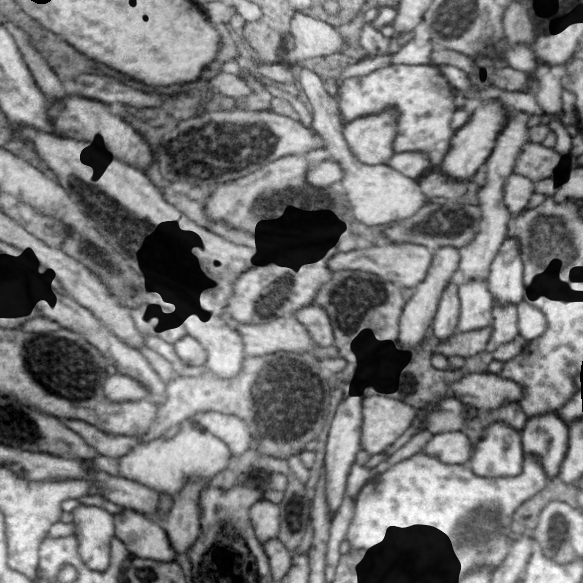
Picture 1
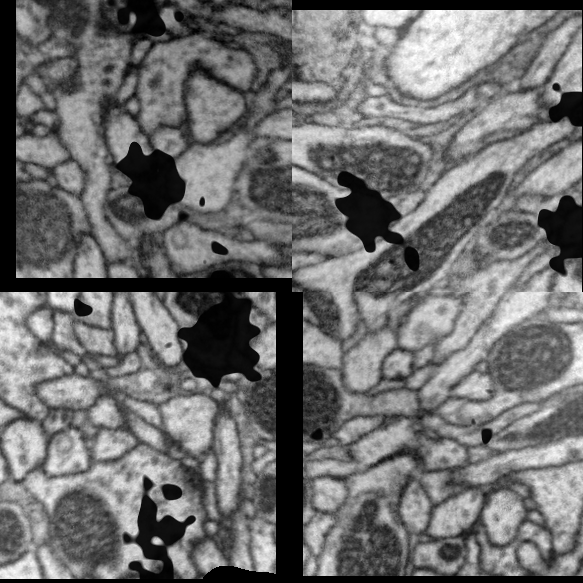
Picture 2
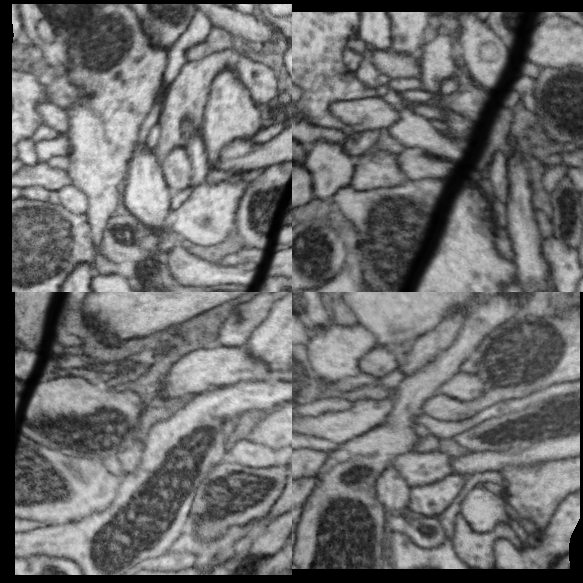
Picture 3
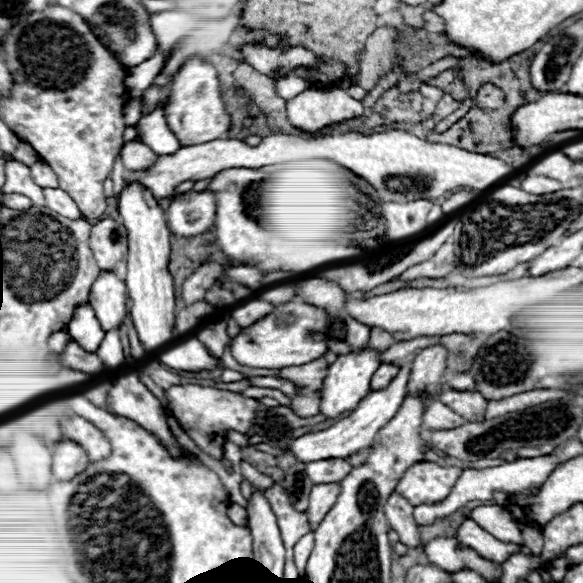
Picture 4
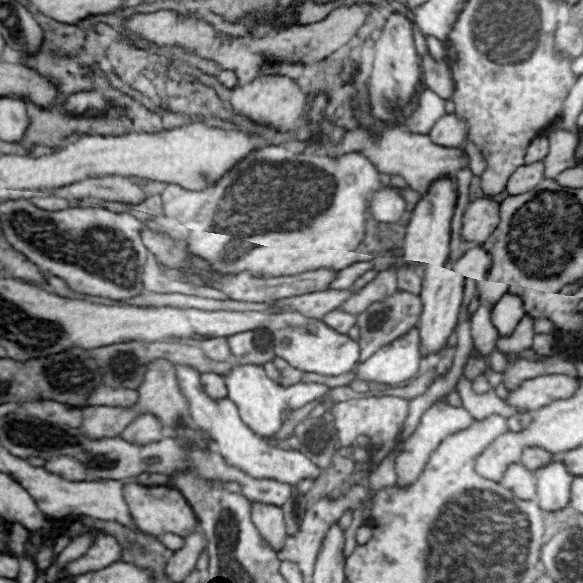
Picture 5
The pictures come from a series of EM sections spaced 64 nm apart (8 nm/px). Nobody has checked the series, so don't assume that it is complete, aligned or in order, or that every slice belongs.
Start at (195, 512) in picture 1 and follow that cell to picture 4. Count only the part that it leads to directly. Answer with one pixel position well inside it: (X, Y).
(397, 511)

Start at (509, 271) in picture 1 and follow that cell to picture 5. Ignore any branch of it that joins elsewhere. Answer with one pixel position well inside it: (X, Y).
(508, 313)

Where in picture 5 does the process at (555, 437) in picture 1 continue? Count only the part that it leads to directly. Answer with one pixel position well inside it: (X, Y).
(553, 485)

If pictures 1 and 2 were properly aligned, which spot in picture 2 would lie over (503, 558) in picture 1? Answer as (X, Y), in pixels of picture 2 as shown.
(61, 554)

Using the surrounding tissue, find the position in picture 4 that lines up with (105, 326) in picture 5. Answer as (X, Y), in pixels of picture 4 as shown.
(479, 314)

